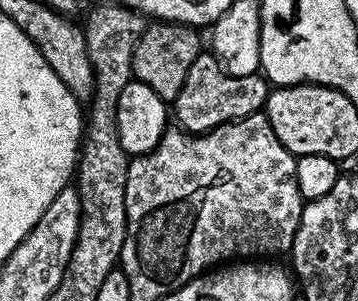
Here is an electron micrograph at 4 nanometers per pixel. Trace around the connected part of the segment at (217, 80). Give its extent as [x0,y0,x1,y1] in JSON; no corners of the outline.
[174,53,270,135]

